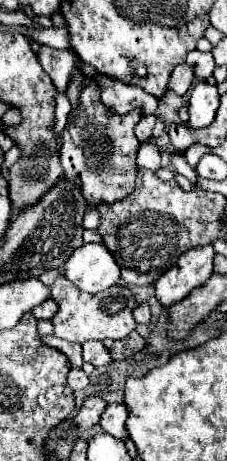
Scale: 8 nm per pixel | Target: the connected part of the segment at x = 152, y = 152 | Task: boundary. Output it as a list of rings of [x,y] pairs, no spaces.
[[[141,143],[139,155],[137,155],[137,165],[149,171],[157,171],[161,167],[161,155],[159,149],[153,143]]]

